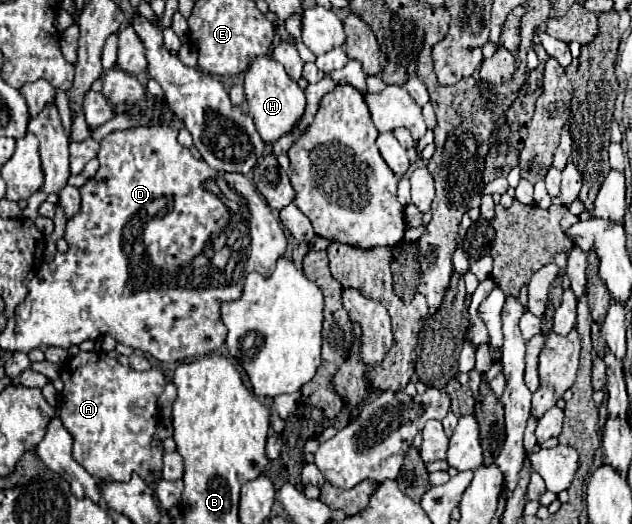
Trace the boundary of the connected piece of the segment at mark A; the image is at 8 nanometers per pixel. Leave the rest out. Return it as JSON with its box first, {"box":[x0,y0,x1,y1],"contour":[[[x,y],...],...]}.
{"box":[59,352,165,482],"contour":[[[79,352],[63,368],[65,388],[61,392],[59,416],[63,418],[65,428],[73,436],[73,458],[97,480],[119,480],[127,482],[131,472],[137,472],[145,482],[161,480],[161,458],[163,448],[153,442],[155,426],[159,422],[157,398],[165,388],[165,378],[159,368],[147,372],[137,372],[133,368],[121,366],[115,358],[109,358],[105,352]]]}

